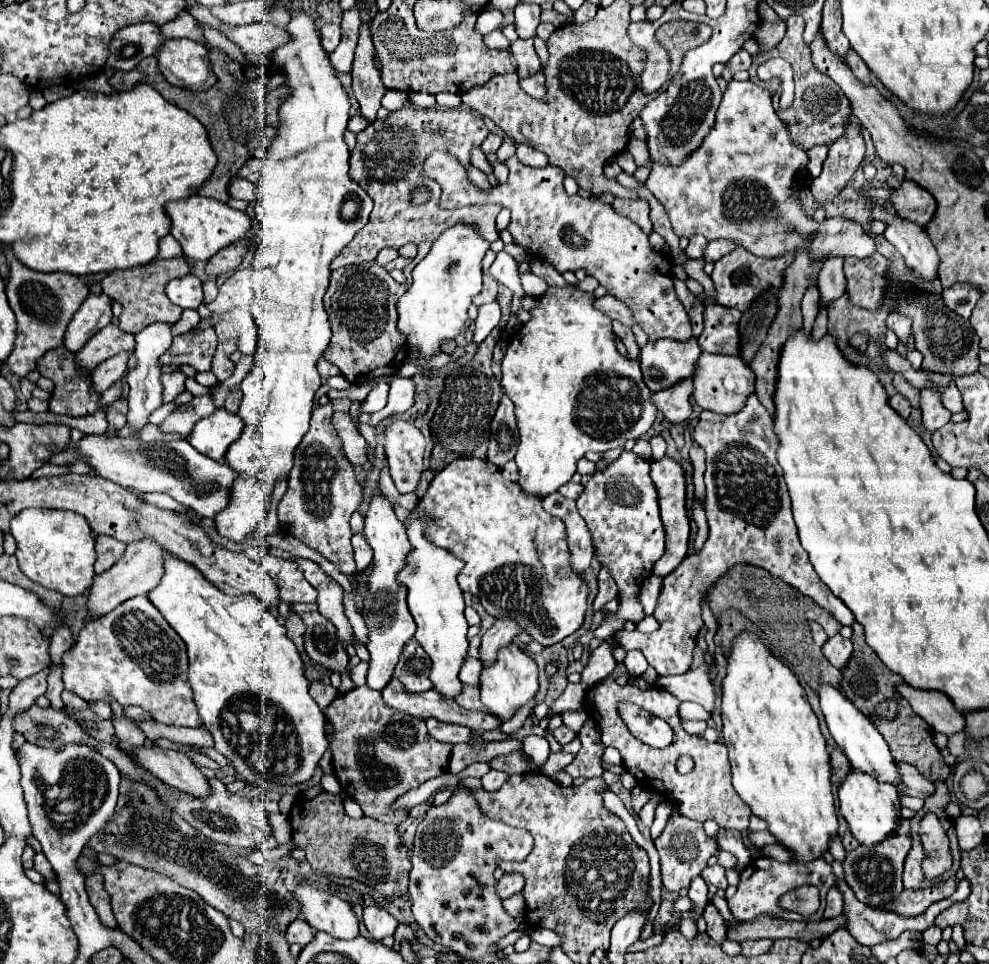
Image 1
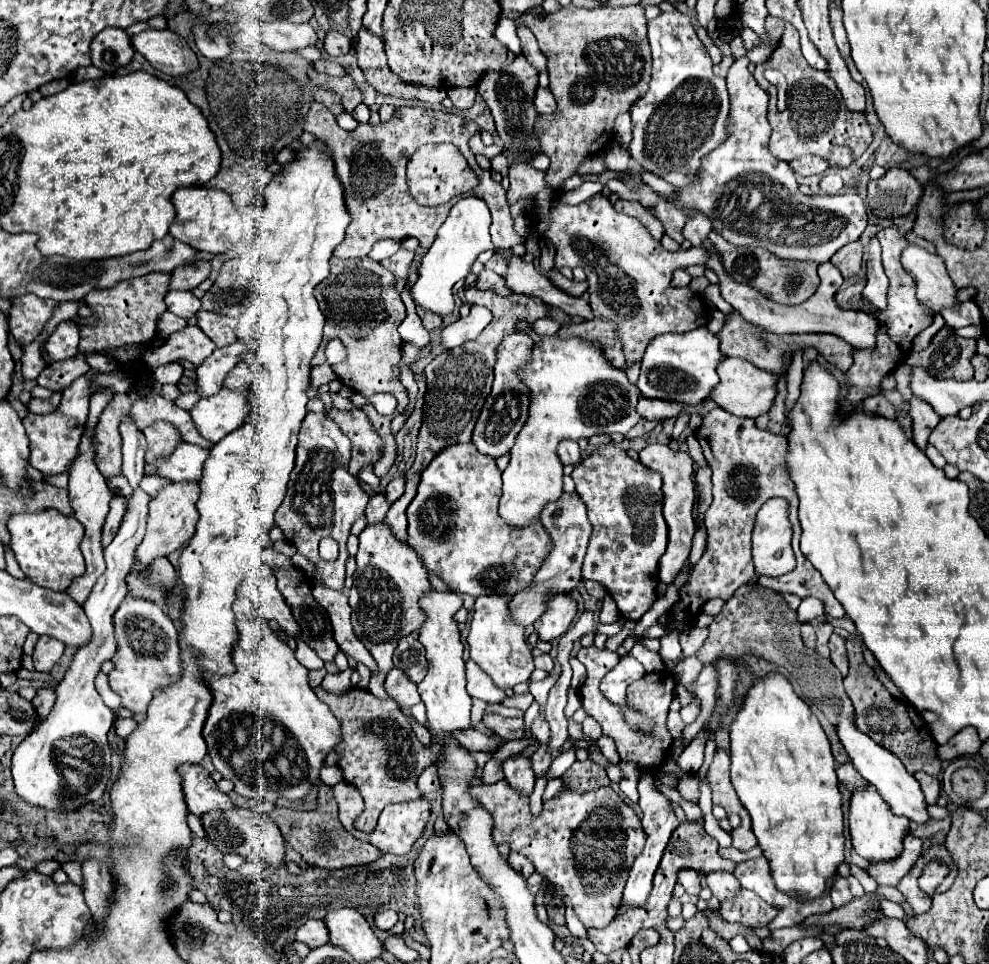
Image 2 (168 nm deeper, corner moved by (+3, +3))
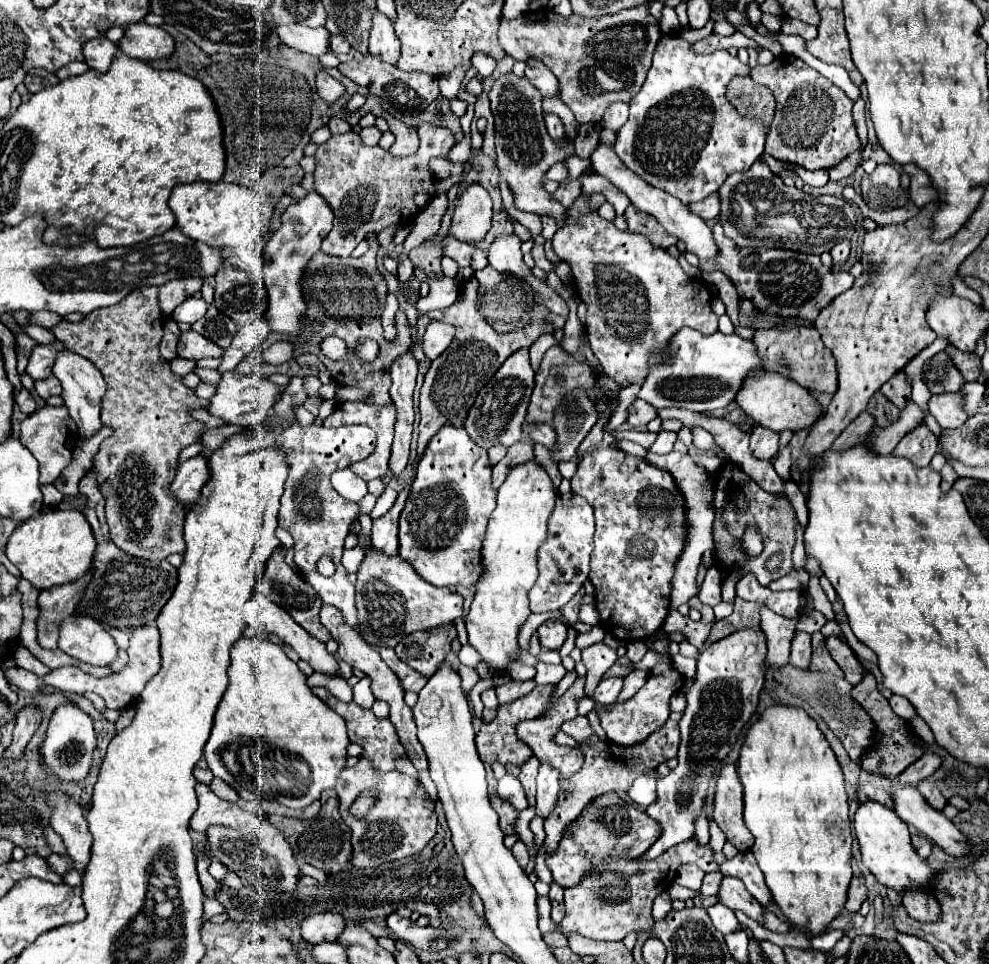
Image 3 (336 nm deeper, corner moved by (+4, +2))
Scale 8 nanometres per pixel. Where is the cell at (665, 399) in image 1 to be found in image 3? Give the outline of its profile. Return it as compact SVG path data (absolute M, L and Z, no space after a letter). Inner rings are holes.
M636 399L632 405L630 405L630 419L628 423L632 427L644 427L648 425L652 419L656 419L658 413L654 407L650 407L650 403L642 401L642 399Z

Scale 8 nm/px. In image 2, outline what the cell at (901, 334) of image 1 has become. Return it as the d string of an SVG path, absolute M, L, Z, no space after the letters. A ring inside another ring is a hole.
M871 236L869 258L867 258L867 286L863 290L863 296L877 308L885 308L887 306L887 286L889 286L889 280L881 264L881 246L879 246L879 240Z

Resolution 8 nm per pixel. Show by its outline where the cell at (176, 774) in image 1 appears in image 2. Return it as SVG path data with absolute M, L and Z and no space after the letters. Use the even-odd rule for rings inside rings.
M183 764L179 768L183 776L183 794L189 806L189 812L195 816L203 816L211 810L233 810L237 804L223 794L209 772L199 764Z

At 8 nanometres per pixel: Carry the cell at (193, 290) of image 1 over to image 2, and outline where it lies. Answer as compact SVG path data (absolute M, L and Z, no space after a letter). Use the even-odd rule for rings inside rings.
M171 290L171 292L167 292L165 302L167 302L169 312L173 312L185 320L193 318L201 310L201 300L195 298L191 292L179 292L179 290L173 292Z

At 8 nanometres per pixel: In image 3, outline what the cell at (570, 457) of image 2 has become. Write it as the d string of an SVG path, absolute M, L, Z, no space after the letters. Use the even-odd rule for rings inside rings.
M538 423L538 425L530 427L530 433L534 435L536 443L540 443L540 445L544 445L548 449L554 449L556 443L558 443L558 435L556 435L554 427L548 425L548 423Z

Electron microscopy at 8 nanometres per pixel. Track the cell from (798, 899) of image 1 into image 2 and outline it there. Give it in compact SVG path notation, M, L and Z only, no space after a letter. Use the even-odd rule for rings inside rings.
M741 888L737 897L721 903L719 912L727 922L741 922L751 928L765 928L779 910L769 906L754 892Z

